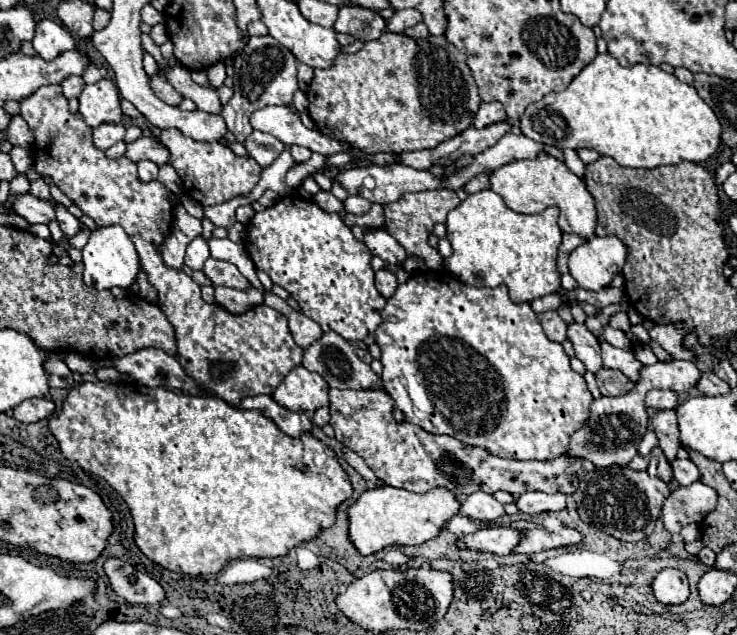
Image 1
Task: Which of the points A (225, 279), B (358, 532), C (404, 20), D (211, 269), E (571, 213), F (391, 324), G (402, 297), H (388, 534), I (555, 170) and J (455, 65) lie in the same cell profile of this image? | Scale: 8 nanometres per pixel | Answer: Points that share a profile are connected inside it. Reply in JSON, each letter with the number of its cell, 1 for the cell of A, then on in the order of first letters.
{"A":1,"B":2,"C":3,"D":1,"E":4,"F":5,"G":5,"H":2,"I":4,"J":6}

